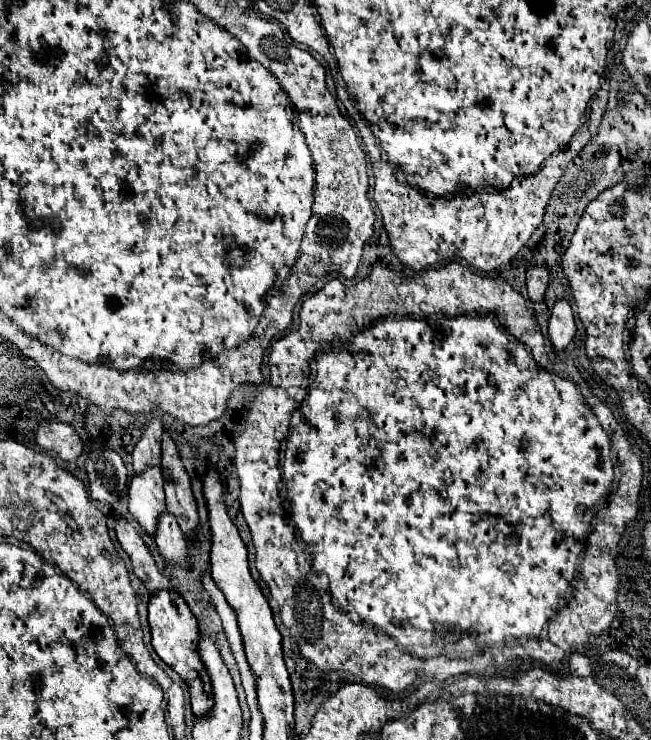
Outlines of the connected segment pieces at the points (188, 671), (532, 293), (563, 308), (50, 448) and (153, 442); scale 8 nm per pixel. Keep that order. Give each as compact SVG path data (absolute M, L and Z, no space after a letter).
M156 592L148 604L148 622L152 628L152 646L156 654L160 656L162 662L166 662L174 672L178 672L184 682L188 684L190 692L190 702L192 702L192 712L196 718L208 716L208 712L214 706L214 696L212 696L212 686L210 686L210 676L200 662L198 654L198 642L200 642L200 628L196 624L196 618L192 616L188 604L176 594L176 592Z
M532 266L526 272L526 288L528 288L528 296L532 302L542 302L544 300L544 292L548 288L548 272L540 266Z
M558 300L552 308L552 316L548 322L548 336L556 352L562 352L568 348L576 334L576 324L572 316L572 308L566 300Z
M62 422L42 424L36 430L36 444L46 452L54 452L64 462L76 460L84 450L84 442L76 434L76 430L70 424Z
M154 418L148 428L144 430L140 442L136 444L134 452L132 452L132 466L134 472L140 474L150 466L162 466L162 454L160 454L160 444L162 444L162 422L160 418Z

